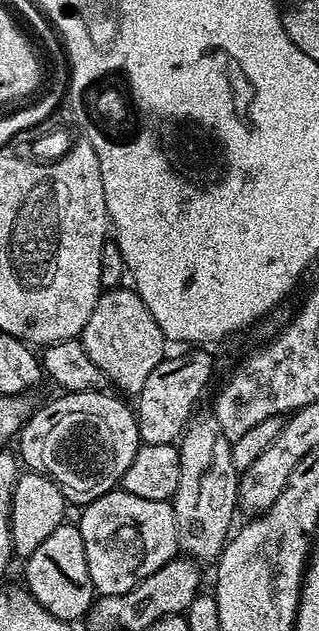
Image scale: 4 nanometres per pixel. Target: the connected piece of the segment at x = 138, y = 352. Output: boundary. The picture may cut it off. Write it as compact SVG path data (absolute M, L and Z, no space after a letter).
M109 288L101 293L87 324L81 329L79 341L110 383L114 387L117 385L118 391L126 390L121 392L129 396L136 396L141 391L147 376L151 376L167 357L167 340L159 324L155 324L155 316L151 316L147 304L143 304L132 288Z

